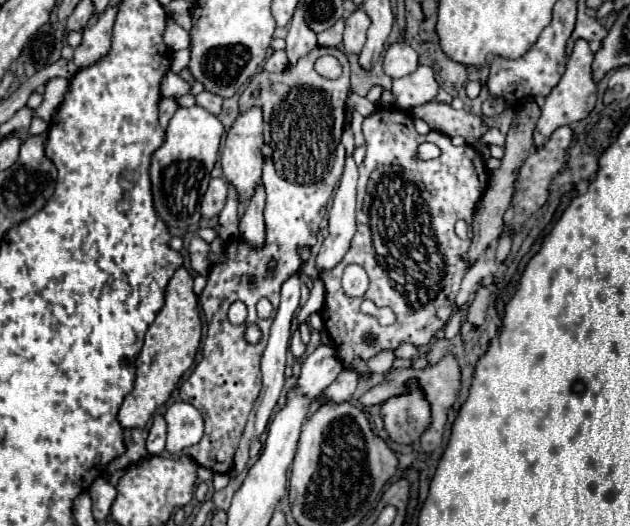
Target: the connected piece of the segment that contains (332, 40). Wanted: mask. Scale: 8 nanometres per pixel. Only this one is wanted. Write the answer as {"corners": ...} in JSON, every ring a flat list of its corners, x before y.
{"corners":[[335,23,331,29,319,35,319,43,321,45,341,45,341,35,343,35,343,23]]}

